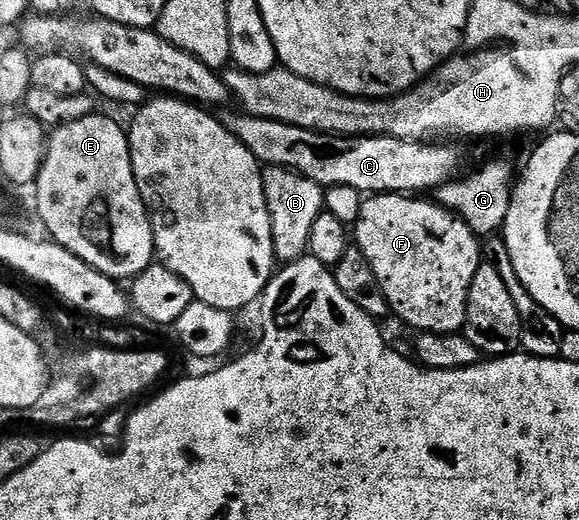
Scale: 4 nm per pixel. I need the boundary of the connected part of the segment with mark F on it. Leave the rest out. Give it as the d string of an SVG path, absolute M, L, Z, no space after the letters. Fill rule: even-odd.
M376 193L365 198L360 218L354 224L354 243L370 261L374 277L382 289L391 314L397 315L420 333L455 335L463 328L468 316L468 294L474 273L482 262L481 240L472 230L439 202L427 203L424 197L409 197L404 193Z

